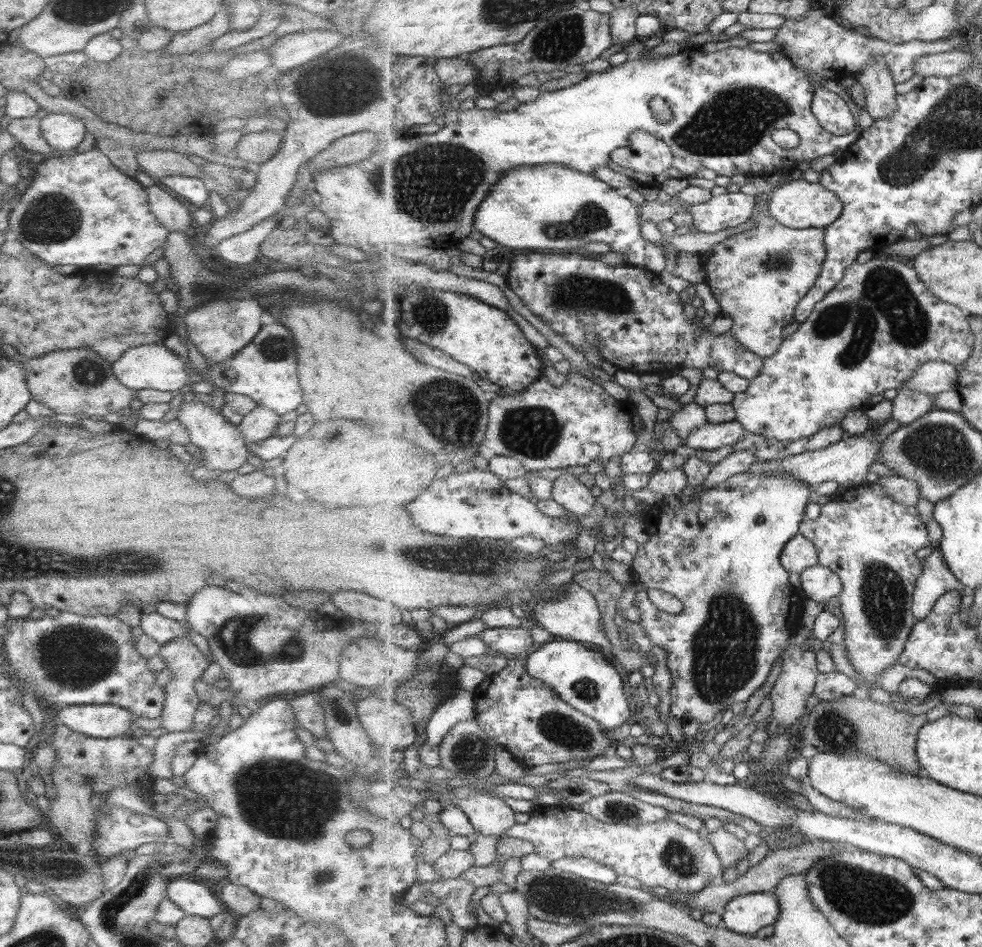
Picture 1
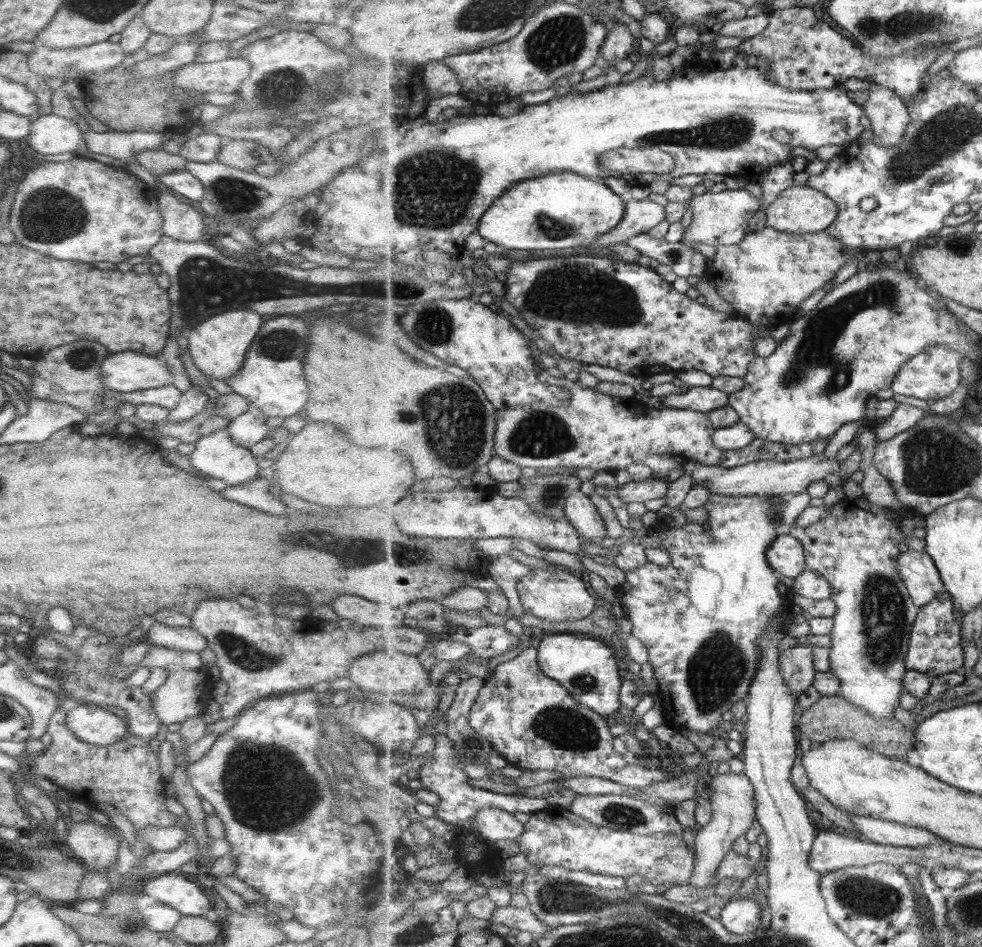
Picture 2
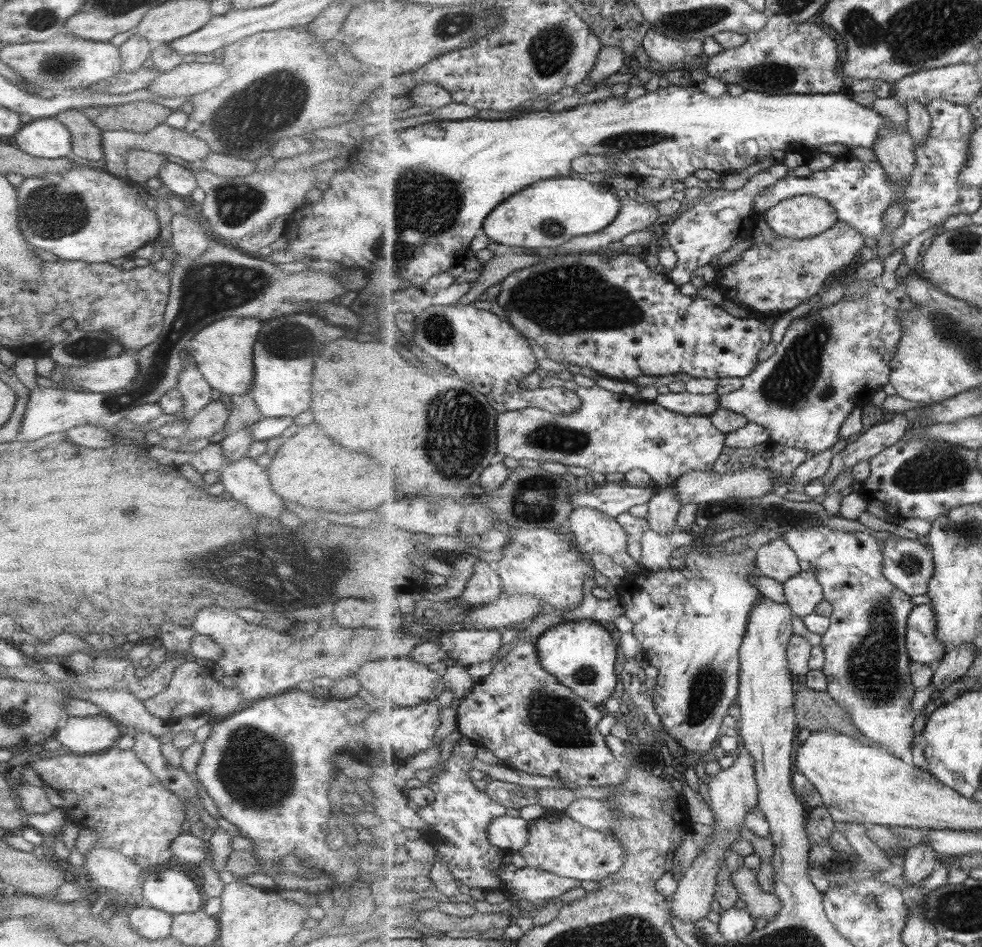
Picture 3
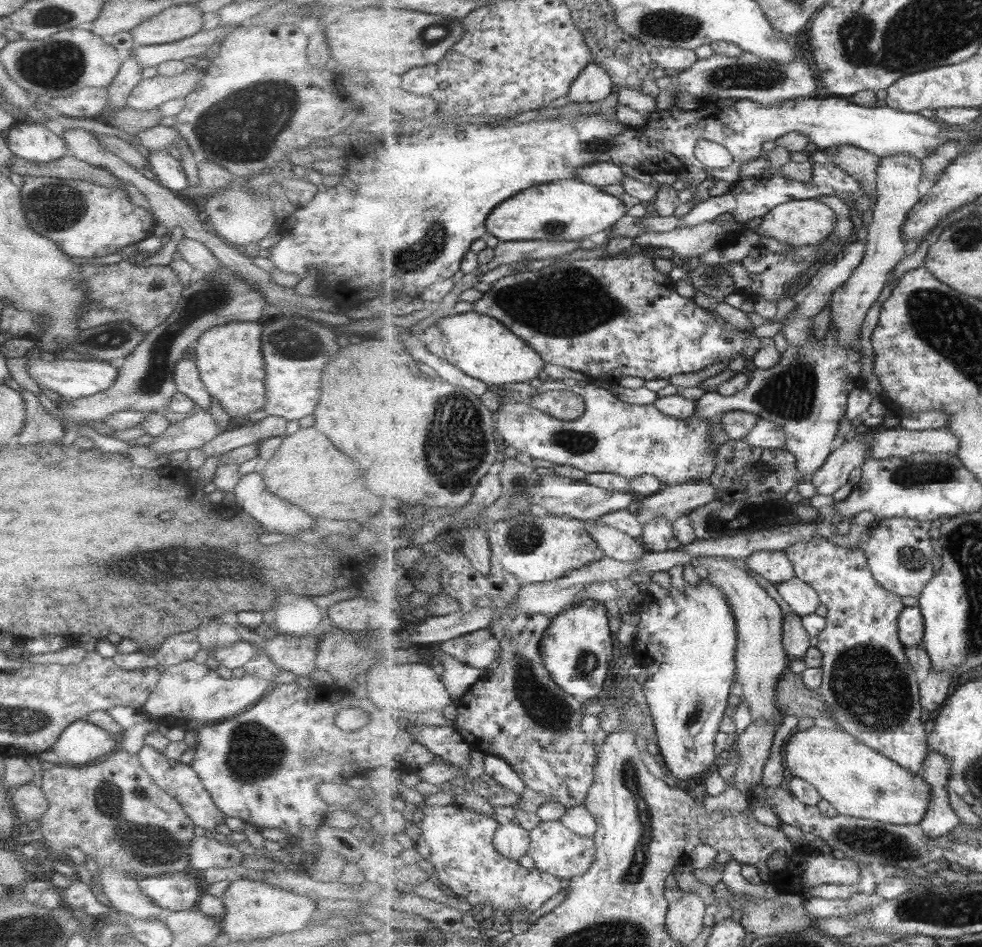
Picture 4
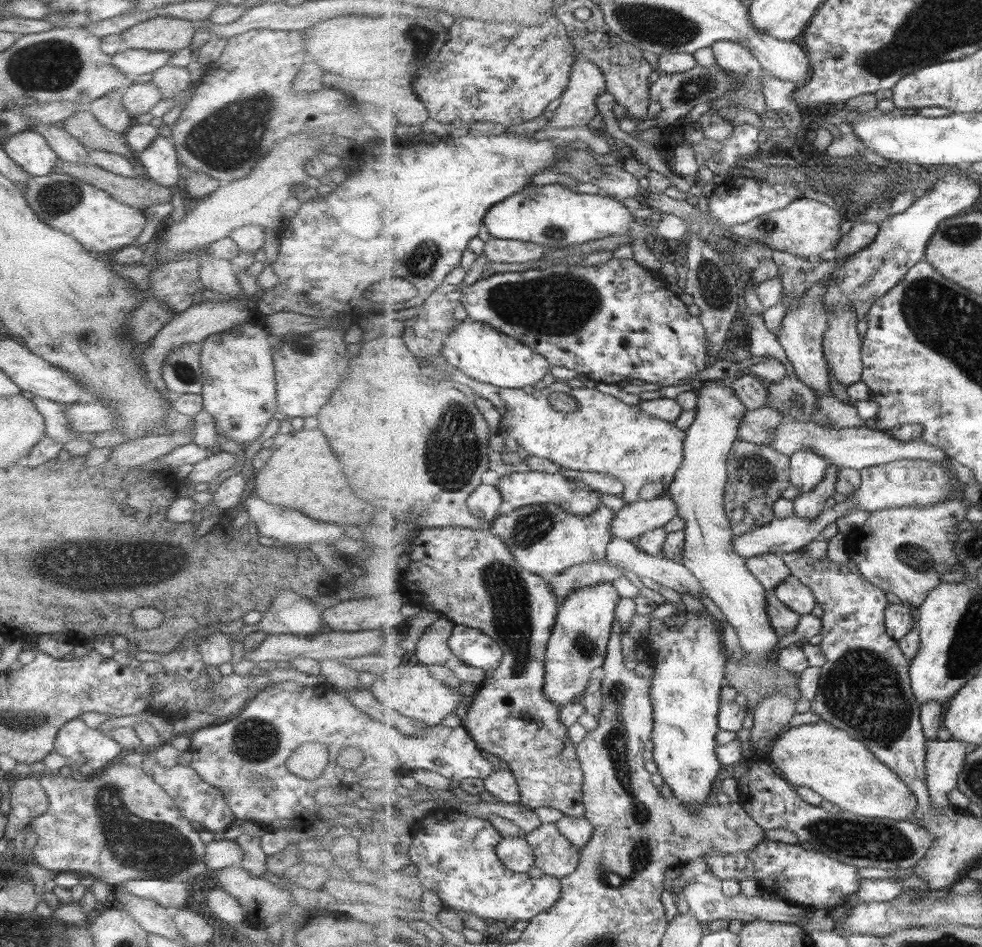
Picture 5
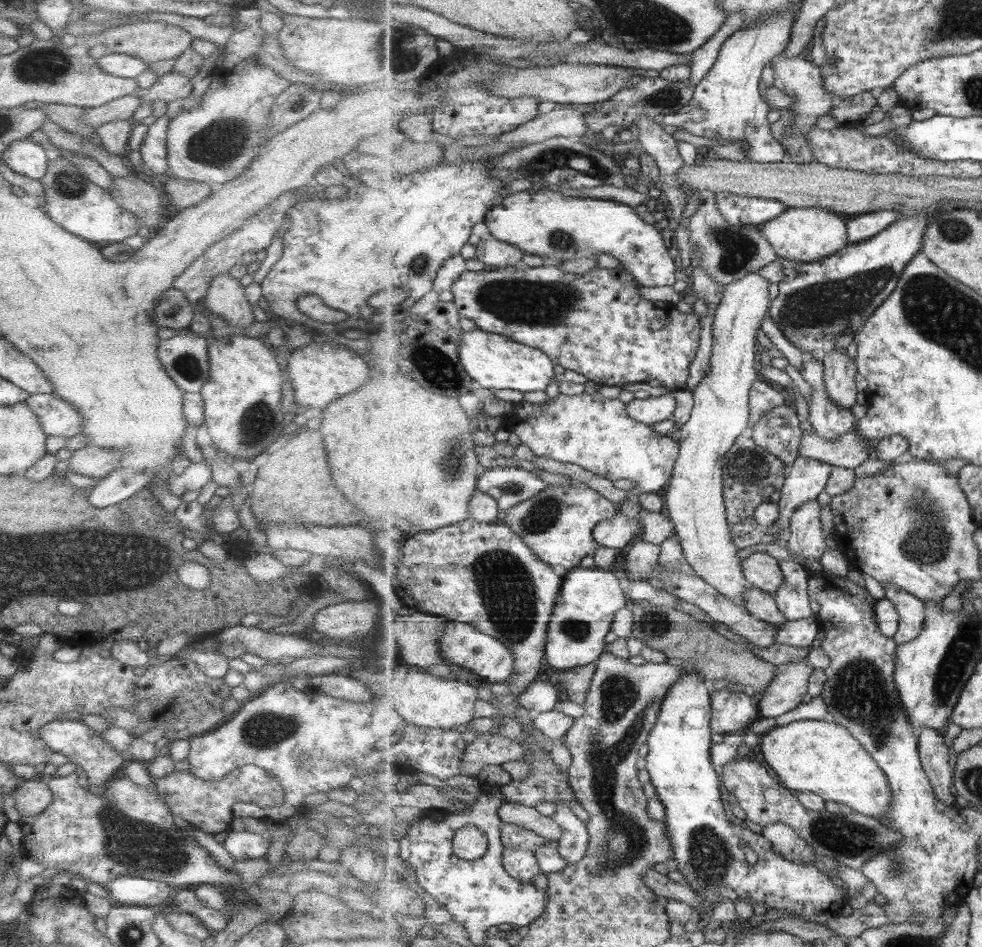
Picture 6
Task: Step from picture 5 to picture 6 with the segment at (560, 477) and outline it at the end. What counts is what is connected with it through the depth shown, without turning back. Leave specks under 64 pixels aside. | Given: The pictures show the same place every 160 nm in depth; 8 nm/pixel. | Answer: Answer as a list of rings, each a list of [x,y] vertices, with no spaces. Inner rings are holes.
[[[497,466],[483,470],[477,489],[495,498],[503,512],[537,496],[549,486],[535,476],[535,472],[527,472],[516,466]]]

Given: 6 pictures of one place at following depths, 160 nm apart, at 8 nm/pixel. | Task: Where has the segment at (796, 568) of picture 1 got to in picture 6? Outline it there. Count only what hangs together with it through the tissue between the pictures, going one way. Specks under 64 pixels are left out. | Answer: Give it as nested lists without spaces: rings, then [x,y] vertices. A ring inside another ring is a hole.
[[[756,552],[742,561],[745,578],[754,588],[771,594],[777,593],[785,582],[780,561],[769,554]]]

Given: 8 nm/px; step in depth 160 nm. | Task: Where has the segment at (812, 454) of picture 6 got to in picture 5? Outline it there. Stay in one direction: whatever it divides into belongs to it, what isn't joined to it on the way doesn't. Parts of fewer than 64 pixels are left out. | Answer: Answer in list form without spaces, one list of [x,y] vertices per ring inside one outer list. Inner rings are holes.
[[[782,422],[774,434],[774,439],[769,446],[778,452],[785,453],[786,456],[792,457],[792,454],[801,451],[811,451],[827,459],[830,465],[837,467],[851,468],[857,471],[864,469],[890,464],[897,460],[925,460],[940,462],[948,460],[945,451],[941,448],[933,447],[924,440],[914,440],[913,442],[901,442],[897,440],[891,431],[882,431],[863,427],[835,428],[826,427],[825,424],[815,424],[806,422]]]

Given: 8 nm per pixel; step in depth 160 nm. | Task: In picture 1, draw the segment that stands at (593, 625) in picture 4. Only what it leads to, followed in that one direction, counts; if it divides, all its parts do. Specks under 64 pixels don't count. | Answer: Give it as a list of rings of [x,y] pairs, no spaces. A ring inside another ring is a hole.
[[[555,638],[525,656],[528,660],[528,671],[533,676],[549,684],[577,710],[598,720],[603,730],[608,731],[636,719],[637,714],[629,706],[623,676],[596,647]]]

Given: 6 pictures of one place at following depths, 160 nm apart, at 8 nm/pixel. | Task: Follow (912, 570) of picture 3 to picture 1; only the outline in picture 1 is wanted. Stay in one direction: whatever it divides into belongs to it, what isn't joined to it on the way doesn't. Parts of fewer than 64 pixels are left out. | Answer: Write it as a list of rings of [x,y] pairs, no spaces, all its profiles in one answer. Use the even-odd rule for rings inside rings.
[[[934,549],[923,563],[923,572],[916,580],[912,611],[917,620],[923,620],[932,613],[935,604],[951,591],[963,592],[965,585],[951,572],[943,558],[943,553]]]

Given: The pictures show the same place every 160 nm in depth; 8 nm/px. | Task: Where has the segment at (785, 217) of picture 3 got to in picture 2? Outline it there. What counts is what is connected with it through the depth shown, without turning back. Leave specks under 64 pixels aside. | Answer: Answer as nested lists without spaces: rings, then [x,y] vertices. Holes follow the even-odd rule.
[[[795,184],[784,190],[775,202],[766,210],[766,225],[781,232],[791,234],[809,234],[827,231],[837,220],[840,208],[835,200],[824,192],[811,188],[809,184]]]

